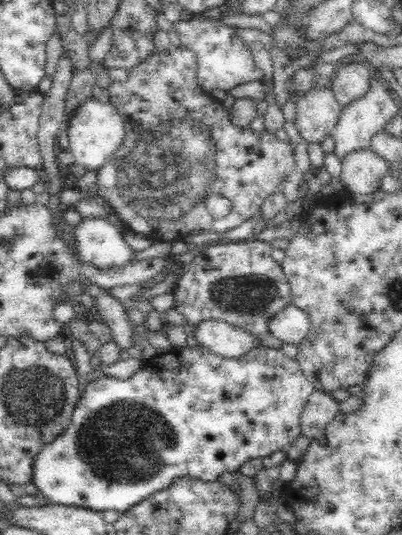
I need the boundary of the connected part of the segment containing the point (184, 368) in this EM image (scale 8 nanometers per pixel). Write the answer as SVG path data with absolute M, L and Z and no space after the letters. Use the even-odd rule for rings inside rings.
M200 346L196 348L172 347L161 357L148 360L143 368L136 371L128 379L118 379L104 375L101 378L83 383L82 394L71 416L71 426L59 435L52 443L46 444L42 451L34 458L33 476L31 482L36 487L48 505L60 504L66 507L85 507L94 511L117 511L119 514L127 512L149 498L154 492L162 492L174 480L181 477L202 479L212 482L224 472L234 473L250 460L262 459L277 451L285 451L301 435L301 412L306 401L315 390L313 384L304 376L297 359L286 357L282 349L268 347L254 347L238 358L226 358L216 355Z

